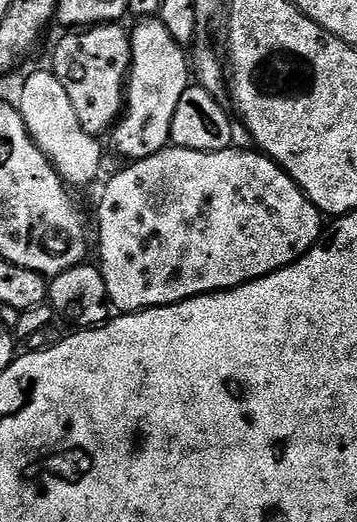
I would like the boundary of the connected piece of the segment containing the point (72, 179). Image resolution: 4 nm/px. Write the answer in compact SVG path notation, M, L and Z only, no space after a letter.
M46 68L32 73L25 80L16 105L33 142L55 166L65 185L88 186L97 178L102 166L102 142L82 130L70 97L56 75Z

